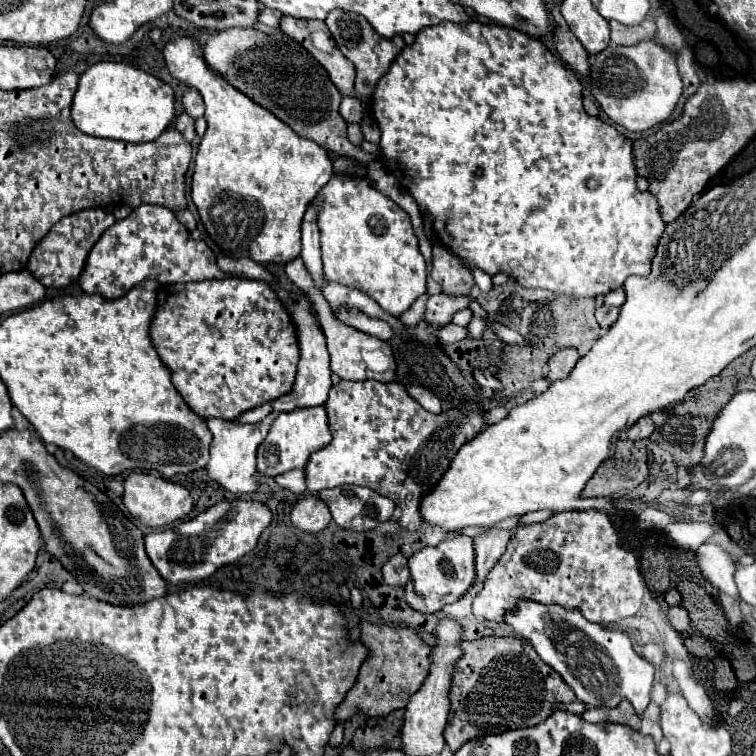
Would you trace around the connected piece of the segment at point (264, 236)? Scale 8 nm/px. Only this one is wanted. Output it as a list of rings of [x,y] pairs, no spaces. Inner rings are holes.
[[[192,38],[170,40],[164,48],[168,72],[174,78],[196,88],[206,104],[208,130],[194,158],[190,190],[192,202],[198,208],[200,222],[204,224],[208,236],[226,256],[234,258],[248,256],[260,264],[288,264],[300,254],[300,224],[308,202],[334,176],[330,156],[322,146],[306,138],[300,138],[298,134],[294,134],[294,130],[290,130],[290,126],[286,126],[266,108],[258,106],[242,92],[234,90],[228,82],[222,82],[222,76],[218,76],[214,70],[206,66],[200,52],[202,46]]]

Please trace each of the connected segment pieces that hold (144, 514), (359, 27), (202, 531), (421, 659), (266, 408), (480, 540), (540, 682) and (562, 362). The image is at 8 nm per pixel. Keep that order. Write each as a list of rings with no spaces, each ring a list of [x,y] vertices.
[[[132,472],[124,480],[122,502],[136,520],[140,520],[142,524],[146,524],[146,526],[150,526],[154,530],[160,528],[160,526],[168,526],[168,524],[172,524],[176,520],[186,518],[190,514],[190,510],[192,510],[192,496],[184,486],[174,484],[170,480],[164,480],[160,476],[138,474],[138,472]]]
[[[332,10],[326,18],[326,26],[334,36],[334,42],[338,46],[338,50],[354,64],[356,68],[356,94],[362,100],[368,100],[374,92],[374,86],[378,84],[378,80],[386,74],[386,70],[390,68],[392,60],[400,54],[400,50],[406,46],[402,36],[394,36],[392,40],[382,38],[380,34],[374,34],[374,30],[370,28],[370,24],[366,22],[366,18],[362,18],[360,14],[354,12],[344,12],[344,10]]]
[[[234,500],[234,502],[218,502],[216,506],[204,510],[192,520],[182,522],[174,530],[152,532],[144,536],[146,554],[170,584],[190,584],[210,578],[218,568],[226,564],[234,564],[248,552],[256,548],[258,536],[272,522],[272,512],[266,504],[256,500]]]
[[[362,620],[360,640],[370,648],[370,656],[362,664],[356,686],[336,710],[340,722],[352,718],[356,712],[362,712],[368,718],[384,718],[392,710],[406,708],[410,696],[418,692],[426,680],[426,670],[430,668],[432,646],[408,626],[378,626]]]
[[[262,404],[262,406],[258,406],[258,408],[252,408],[250,412],[244,412],[240,418],[238,418],[238,422],[260,422],[260,420],[264,420],[268,414],[272,412],[272,404]]]
[[[494,526],[490,530],[482,530],[480,534],[474,536],[474,554],[476,554],[474,562],[476,562],[478,582],[484,582],[490,568],[504,554],[510,536],[512,536],[512,530],[504,530],[498,526]]]
[[[486,636],[474,642],[460,642],[462,656],[454,664],[450,682],[450,718],[444,740],[456,752],[468,740],[536,726],[556,710],[582,716],[586,704],[574,698],[574,692],[558,674],[538,658],[530,642],[516,636]]]
[[[562,348],[562,350],[558,350],[548,360],[548,366],[550,366],[548,378],[552,382],[560,380],[560,378],[566,378],[572,372],[572,368],[576,366],[578,358],[580,358],[580,352],[576,348]]]

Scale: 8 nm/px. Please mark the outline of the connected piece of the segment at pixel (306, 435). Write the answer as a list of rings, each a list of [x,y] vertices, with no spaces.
[[[324,406],[280,412],[278,418],[272,422],[266,440],[258,446],[258,472],[266,476],[278,476],[292,468],[304,468],[310,454],[328,446],[330,440],[332,440],[332,434],[328,430]]]

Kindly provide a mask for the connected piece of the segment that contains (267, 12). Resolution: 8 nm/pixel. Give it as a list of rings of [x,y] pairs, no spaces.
[[[264,6],[260,8],[260,18],[258,18],[258,22],[266,24],[266,26],[270,26],[270,28],[278,28],[280,18],[282,18],[282,14],[280,14],[280,12],[274,12],[274,10],[264,8]]]

